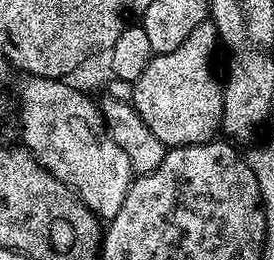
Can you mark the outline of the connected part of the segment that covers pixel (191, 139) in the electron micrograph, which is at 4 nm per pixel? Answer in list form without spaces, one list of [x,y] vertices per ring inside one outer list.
[[[208,19],[190,33],[189,39],[185,39],[181,47],[168,53],[154,54],[149,67],[145,67],[145,71],[141,71],[141,75],[134,81],[135,90],[130,102],[141,119],[145,119],[145,127],[149,127],[149,131],[153,131],[153,135],[157,135],[163,145],[174,147],[205,143],[220,132],[223,124],[223,86],[220,74],[215,74],[215,53],[217,57],[215,25]]]

